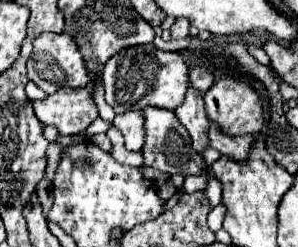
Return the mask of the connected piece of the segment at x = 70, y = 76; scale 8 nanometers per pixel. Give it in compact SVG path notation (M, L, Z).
M41 34L33 42L33 54L27 60L27 76L47 94L57 92L59 88L79 88L91 82L89 72L85 68L83 56L79 52L77 42L69 34Z

